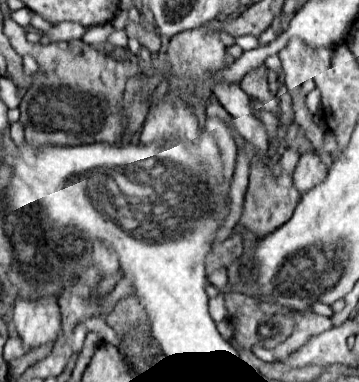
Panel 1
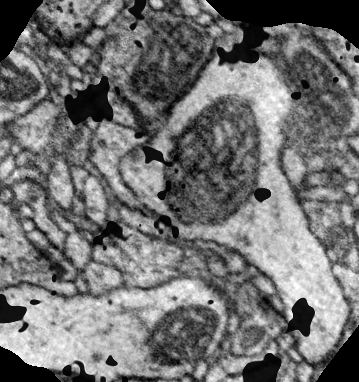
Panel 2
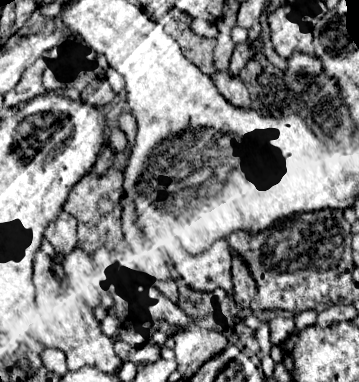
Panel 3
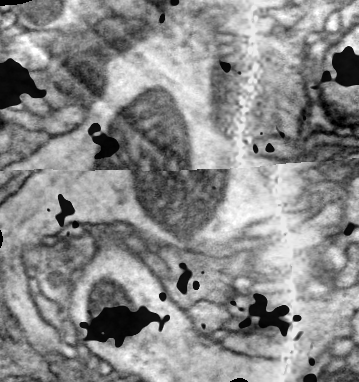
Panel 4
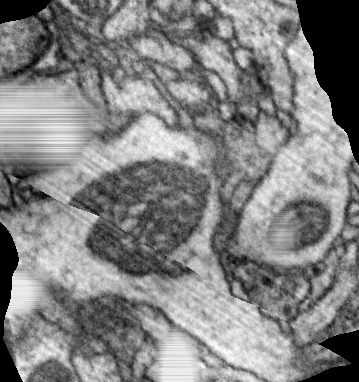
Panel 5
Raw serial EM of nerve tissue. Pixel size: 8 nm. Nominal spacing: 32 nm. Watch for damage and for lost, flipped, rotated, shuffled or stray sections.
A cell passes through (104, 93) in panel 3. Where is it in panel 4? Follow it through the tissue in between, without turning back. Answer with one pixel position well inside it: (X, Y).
(52, 266)

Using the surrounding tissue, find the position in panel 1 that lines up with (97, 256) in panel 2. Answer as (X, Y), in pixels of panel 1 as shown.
(293, 159)

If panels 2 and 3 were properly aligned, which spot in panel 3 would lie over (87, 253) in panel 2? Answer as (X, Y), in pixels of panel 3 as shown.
(82, 261)

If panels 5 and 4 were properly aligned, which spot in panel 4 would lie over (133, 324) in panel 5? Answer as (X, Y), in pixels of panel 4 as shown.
(65, 99)

